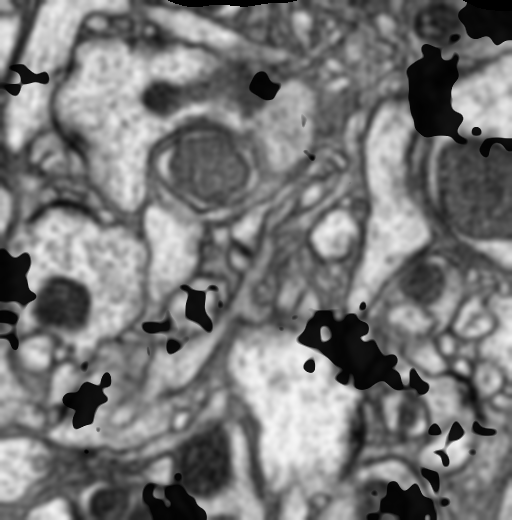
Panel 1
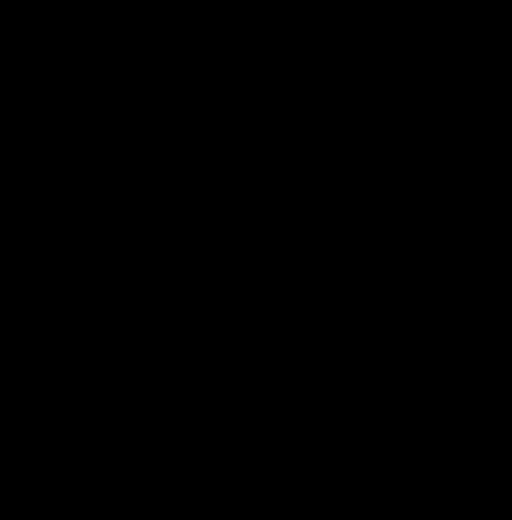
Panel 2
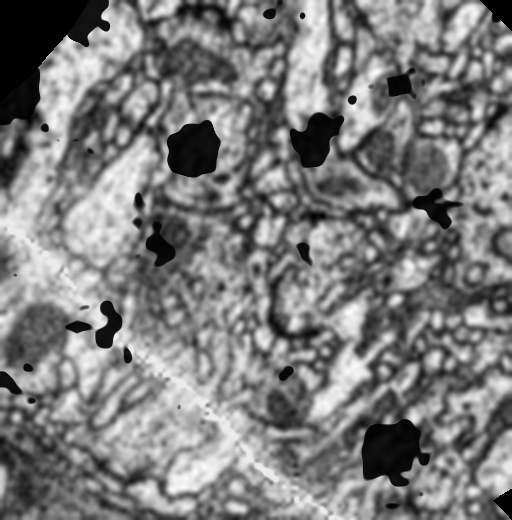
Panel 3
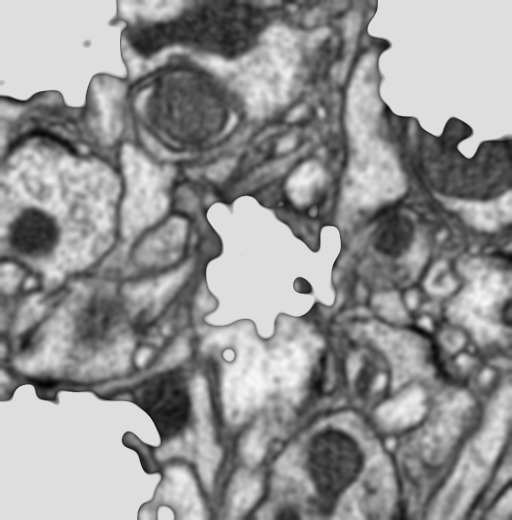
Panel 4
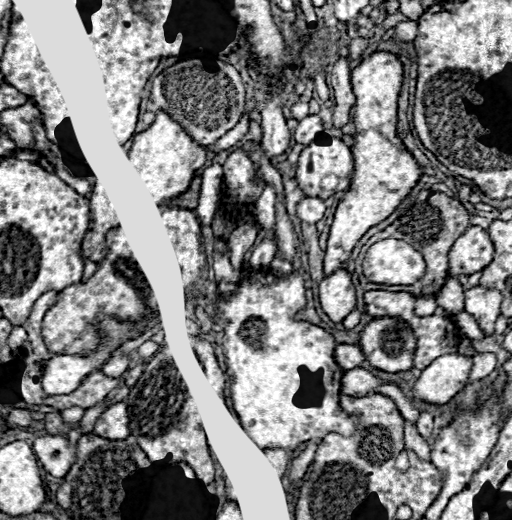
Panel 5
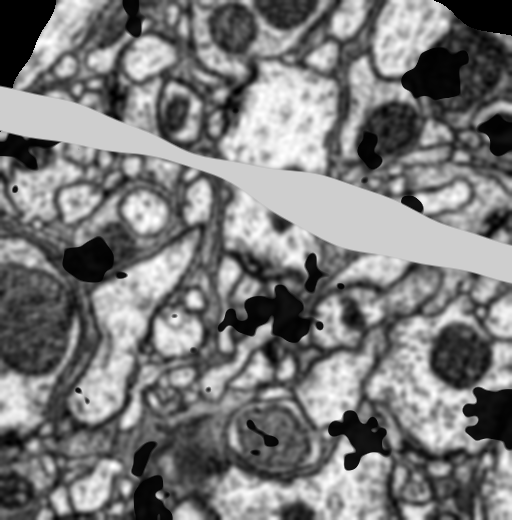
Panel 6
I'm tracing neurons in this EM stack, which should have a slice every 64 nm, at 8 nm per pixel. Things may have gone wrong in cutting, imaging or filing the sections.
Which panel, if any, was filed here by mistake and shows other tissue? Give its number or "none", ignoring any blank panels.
3

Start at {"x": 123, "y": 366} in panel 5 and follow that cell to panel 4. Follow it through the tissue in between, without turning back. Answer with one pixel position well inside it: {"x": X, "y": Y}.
{"x": 149, "y": 336}

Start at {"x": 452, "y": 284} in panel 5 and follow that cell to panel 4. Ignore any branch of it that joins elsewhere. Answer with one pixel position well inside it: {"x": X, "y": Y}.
{"x": 425, "y": 323}

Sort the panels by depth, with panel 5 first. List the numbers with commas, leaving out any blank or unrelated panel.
5, 6, 1, 4

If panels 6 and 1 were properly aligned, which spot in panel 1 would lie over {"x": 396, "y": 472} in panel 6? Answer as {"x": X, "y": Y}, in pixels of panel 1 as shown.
{"x": 81, "y": 175}

